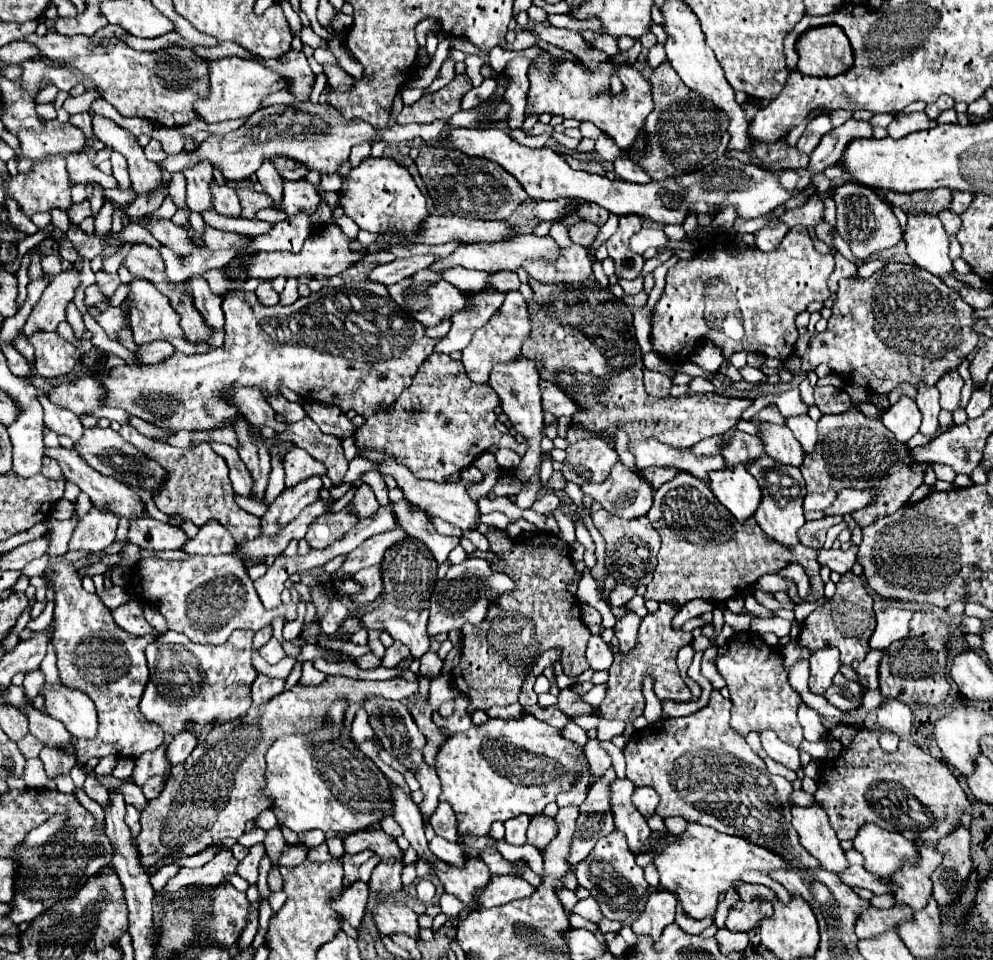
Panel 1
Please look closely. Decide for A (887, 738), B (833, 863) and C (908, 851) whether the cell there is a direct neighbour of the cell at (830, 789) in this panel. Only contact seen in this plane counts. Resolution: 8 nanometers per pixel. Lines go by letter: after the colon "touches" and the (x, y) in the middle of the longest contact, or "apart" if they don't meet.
A: touches (884, 748)
B: touches (828, 818)
C: touches (883, 828)

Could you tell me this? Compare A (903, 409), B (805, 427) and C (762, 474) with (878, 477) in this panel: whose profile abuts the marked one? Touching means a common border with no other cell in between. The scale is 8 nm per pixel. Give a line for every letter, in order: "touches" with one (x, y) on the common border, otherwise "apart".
A: touches (885, 426)
B: touches (816, 442)
C: touches (803, 478)

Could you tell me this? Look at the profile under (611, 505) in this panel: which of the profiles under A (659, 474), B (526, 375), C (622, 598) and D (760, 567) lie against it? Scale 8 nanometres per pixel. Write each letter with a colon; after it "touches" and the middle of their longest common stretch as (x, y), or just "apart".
A: touches (647, 481)
B: apart
C: apart
D: touches (652, 503)

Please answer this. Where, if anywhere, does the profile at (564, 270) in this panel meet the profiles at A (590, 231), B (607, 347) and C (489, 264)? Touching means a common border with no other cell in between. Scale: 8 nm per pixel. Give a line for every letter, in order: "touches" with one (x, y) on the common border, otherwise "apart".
A: touches (580, 245)
B: touches (555, 282)
C: touches (542, 258)

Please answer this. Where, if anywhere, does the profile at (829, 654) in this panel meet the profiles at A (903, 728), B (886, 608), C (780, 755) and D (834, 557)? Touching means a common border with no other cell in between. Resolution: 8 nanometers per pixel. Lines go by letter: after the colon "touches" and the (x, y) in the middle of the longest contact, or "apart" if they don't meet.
A: apart
B: apart
C: apart
D: apart

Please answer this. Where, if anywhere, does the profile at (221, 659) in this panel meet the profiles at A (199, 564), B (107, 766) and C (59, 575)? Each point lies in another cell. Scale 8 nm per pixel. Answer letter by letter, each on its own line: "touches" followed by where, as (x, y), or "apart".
A: touches (209, 644)
B: apart
C: touches (145, 687)

